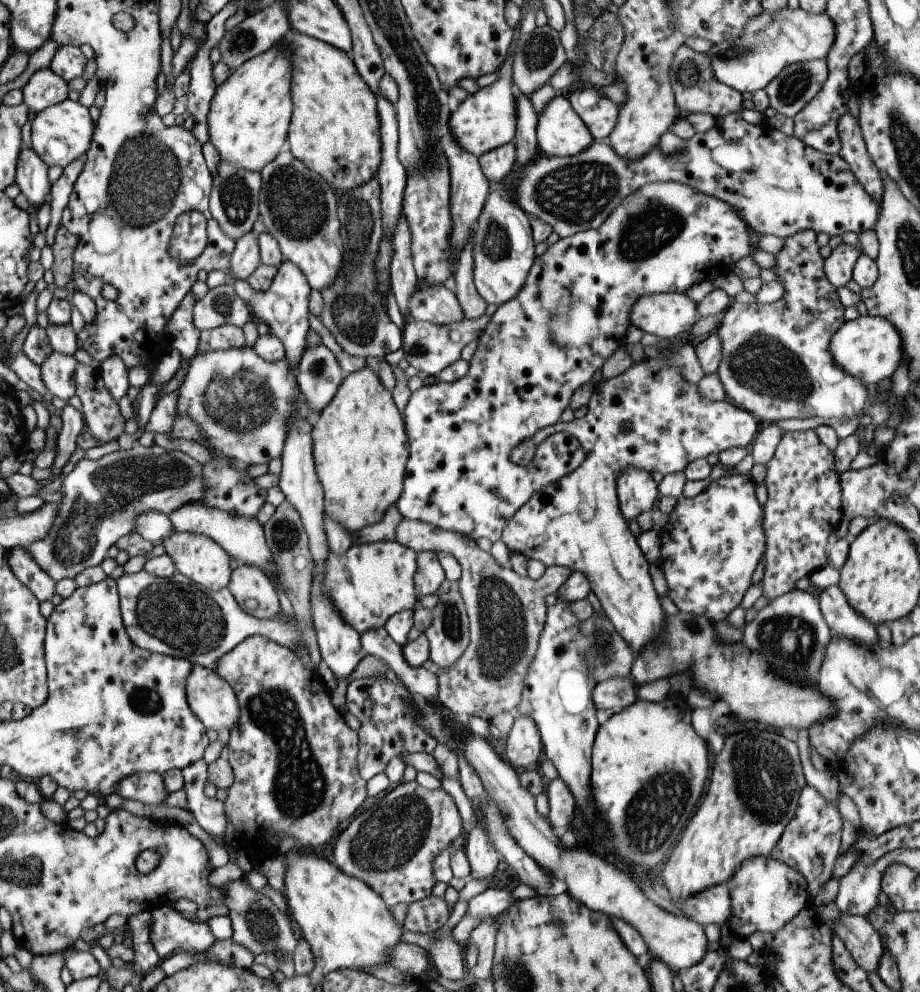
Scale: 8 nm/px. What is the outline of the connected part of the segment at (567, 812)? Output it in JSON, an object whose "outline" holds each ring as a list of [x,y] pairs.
{"outline":[[[559,777],[545,782],[544,793],[548,798],[548,813],[545,817],[559,837],[571,826],[574,818],[575,803],[572,794]]]}

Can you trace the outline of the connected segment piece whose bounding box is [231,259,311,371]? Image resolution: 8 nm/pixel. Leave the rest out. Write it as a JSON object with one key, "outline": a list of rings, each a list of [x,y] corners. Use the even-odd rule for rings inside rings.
{"outline":[[[283,259],[276,269],[277,272],[265,292],[256,293],[248,285],[246,279],[235,279],[231,285],[241,300],[248,304],[253,319],[267,324],[270,334],[282,342],[286,364],[295,371],[297,361],[306,347],[305,337],[310,328],[308,325],[308,314],[310,313],[308,296],[311,288],[301,269],[287,259]]]}

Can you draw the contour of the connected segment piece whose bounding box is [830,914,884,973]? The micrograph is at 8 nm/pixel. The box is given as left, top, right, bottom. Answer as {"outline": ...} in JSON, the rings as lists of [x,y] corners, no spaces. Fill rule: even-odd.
{"outline":[[[840,914],[830,932],[843,941],[859,968],[866,973],[876,972],[884,946],[880,936],[865,917]]]}

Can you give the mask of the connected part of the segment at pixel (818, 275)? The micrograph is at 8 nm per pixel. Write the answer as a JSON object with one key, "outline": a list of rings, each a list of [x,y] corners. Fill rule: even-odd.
{"outline":[[[812,230],[799,231],[791,236],[783,239],[783,246],[774,254],[775,265],[772,267],[776,274],[776,280],[783,287],[783,294],[779,300],[772,303],[737,303],[731,302],[729,306],[722,313],[722,320],[714,330],[721,345],[721,358],[718,364],[716,373],[717,378],[721,382],[724,390],[724,398],[733,406],[739,407],[745,412],[751,413],[755,422],[770,422],[774,424],[777,420],[785,420],[786,418],[851,418],[859,413],[861,409],[867,406],[867,386],[865,386],[859,379],[845,374],[831,358],[831,353],[828,351],[828,342],[831,335],[844,323],[843,310],[844,307],[838,299],[835,287],[827,280],[823,272],[824,259],[818,253],[817,242],[815,241],[815,232]]]}

